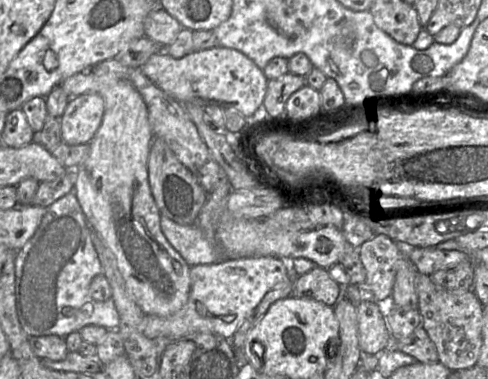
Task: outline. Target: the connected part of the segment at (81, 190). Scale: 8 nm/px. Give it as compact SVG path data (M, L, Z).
M91 69L65 79L60 87L69 97L98 94L105 104L102 123L89 142L89 153L74 169L74 193L91 229L104 241L116 257L118 269L127 290L145 315L169 317L187 302L191 281L190 266L171 246L160 227L160 211L151 193L148 179L148 159L154 139L146 104L133 85L112 77L97 77Z

